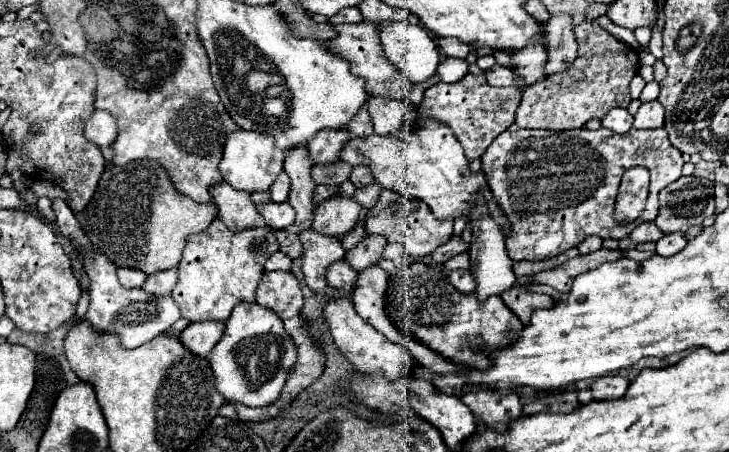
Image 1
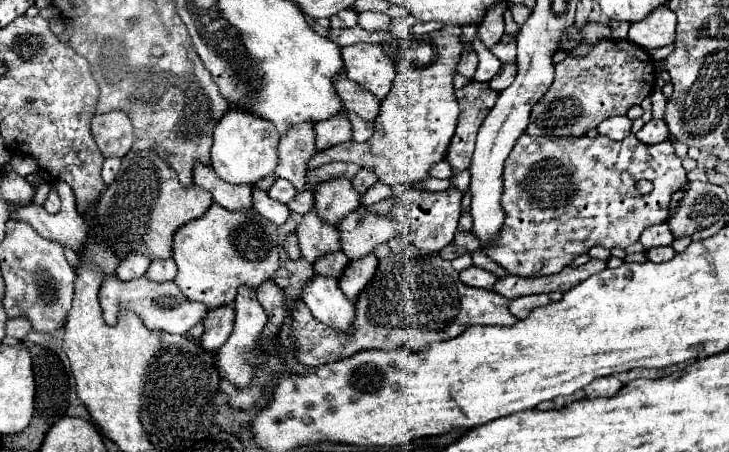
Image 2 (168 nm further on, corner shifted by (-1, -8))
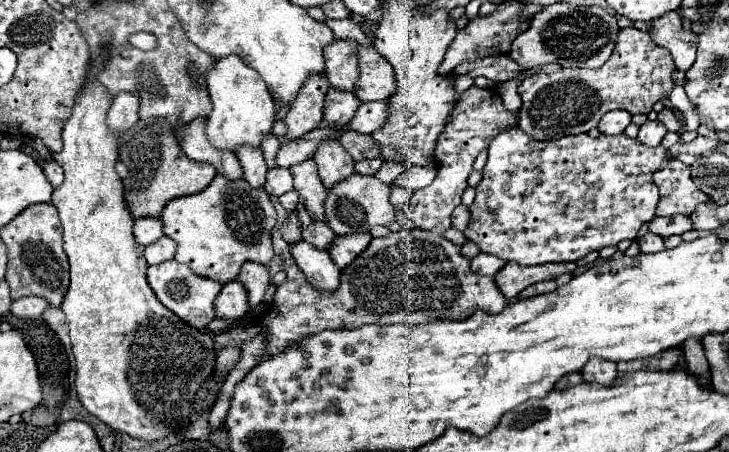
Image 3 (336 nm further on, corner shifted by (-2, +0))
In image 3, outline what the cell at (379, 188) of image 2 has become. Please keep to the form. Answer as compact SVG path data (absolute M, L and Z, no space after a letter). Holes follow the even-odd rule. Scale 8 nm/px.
M385 162L385 164L381 166L381 170L375 174L375 178L391 186L403 170L405 170L405 166L403 166L403 164L399 164L399 162Z

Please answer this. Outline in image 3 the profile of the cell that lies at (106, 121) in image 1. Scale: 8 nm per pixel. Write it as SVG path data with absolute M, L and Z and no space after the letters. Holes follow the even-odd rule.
M121 92L113 98L113 104L107 112L107 126L115 136L125 134L135 122L137 122L137 110L139 110L139 98L129 92Z

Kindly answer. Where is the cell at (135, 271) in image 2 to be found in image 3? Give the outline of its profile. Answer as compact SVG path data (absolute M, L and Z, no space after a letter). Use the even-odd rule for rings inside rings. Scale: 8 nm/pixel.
M137 220L133 226L133 234L135 234L135 242L139 246L149 246L155 240L159 240L163 236L163 224L161 220Z

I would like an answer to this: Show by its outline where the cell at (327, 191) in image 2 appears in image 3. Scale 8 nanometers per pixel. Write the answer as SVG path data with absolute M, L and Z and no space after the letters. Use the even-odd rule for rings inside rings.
M329 140L327 144L323 144L323 148L319 148L313 160L319 168L319 178L323 180L325 188L333 188L337 182L347 180L347 176L355 172L351 156L347 156L347 152L339 148L337 140Z

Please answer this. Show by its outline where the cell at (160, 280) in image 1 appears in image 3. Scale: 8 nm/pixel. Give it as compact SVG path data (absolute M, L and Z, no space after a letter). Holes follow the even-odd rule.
M161 236L155 244L145 248L147 264L161 264L173 260L173 256L175 256L175 242L171 242L167 236Z

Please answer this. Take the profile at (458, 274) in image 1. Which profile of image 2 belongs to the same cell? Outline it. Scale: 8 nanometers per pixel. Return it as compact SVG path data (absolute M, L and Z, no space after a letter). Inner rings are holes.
M470 266L470 268L466 268L466 270L460 272L460 280L464 284L472 286L472 288L486 288L486 290L490 290L498 278L496 278L496 274L484 270L484 268Z

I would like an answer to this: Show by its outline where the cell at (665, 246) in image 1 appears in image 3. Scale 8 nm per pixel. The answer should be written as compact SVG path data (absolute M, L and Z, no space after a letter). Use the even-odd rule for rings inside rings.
M651 232L639 236L637 244L641 246L641 252L645 252L645 254L655 254L655 252L663 252L665 250L665 240L661 236L651 234Z

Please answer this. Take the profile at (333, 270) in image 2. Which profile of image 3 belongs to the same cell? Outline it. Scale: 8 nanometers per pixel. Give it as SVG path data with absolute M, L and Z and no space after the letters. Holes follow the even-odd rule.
M311 224L311 228L303 228L303 240L319 250L329 250L335 238L335 232L331 232L327 224Z

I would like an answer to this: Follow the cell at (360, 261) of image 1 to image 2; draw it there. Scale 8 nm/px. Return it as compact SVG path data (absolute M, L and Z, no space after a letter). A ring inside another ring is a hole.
M358 206L358 210L342 218L336 228L342 236L342 252L350 260L358 260L374 252L378 244L396 236L402 230L402 224L390 220L390 216L378 216L364 206Z

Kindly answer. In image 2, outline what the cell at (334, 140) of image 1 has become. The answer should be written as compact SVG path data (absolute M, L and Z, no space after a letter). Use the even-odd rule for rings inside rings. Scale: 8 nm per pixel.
M346 110L340 112L338 116L330 116L330 120L320 120L314 124L316 130L316 148L326 150L334 144L352 140L352 126L346 116Z

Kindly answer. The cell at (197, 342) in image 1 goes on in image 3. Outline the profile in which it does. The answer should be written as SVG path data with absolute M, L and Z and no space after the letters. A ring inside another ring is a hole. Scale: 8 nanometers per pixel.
M233 280L225 284L215 300L215 318L223 320L239 320L247 314L247 292L245 288Z

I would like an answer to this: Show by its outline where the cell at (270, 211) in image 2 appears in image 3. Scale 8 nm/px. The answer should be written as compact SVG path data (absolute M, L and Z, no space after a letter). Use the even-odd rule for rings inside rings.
M243 148L239 152L239 162L243 168L243 178L249 182L251 188L265 188L265 174L267 166L263 164L263 152L255 152L255 148Z

